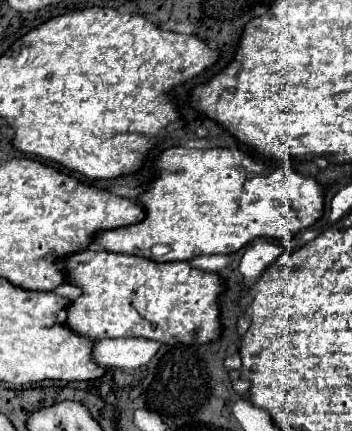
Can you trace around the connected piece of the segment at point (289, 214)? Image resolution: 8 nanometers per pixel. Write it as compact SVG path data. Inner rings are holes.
M168 148L160 154L160 158L154 162L156 174L158 178L150 184L150 190L138 198L138 202L144 206L146 210L146 218L138 224L126 226L126 228L116 228L116 230L108 230L98 234L98 238L94 238L94 244L102 244L102 248L106 248L108 252L120 252L120 254L132 254L132 256L142 256L142 258L150 258L150 260L158 260L158 262L170 262L170 260L192 260L198 256L210 256L210 254L234 254L240 248L244 248L246 244L254 242L256 238L278 238L278 240L292 240L300 230L310 228L314 222L318 222L322 218L324 212L324 190L322 186L312 178L312 176L302 176L298 174L293 168L276 168L272 170L270 166L258 162L256 158L252 158L250 154L242 152L240 148L216 148L216 150L190 150L190 148ZM156 244L166 244L170 248L168 254L164 256L154 256L152 248Z

